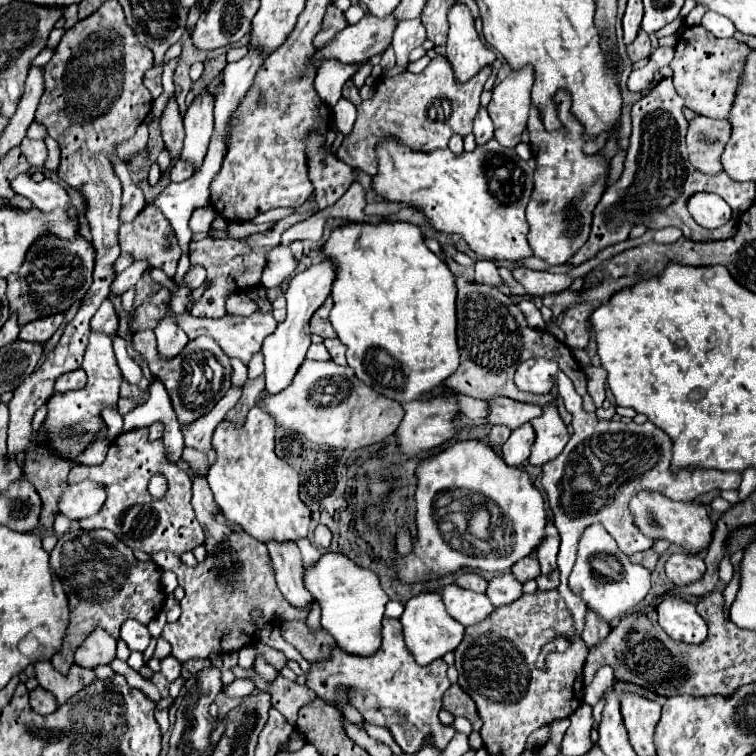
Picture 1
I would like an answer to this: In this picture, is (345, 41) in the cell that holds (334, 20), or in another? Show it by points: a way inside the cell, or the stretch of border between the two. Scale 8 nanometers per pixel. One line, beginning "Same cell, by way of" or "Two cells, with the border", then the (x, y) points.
Two cells, with the border (317, 49), (323, 48), (336, 37), (339, 31), (344, 30), (349, 25)

